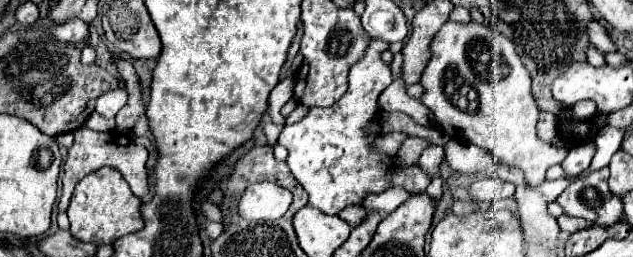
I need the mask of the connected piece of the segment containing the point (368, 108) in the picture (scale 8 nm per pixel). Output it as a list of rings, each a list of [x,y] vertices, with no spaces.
[[[370,39],[364,57],[356,65],[352,65],[352,69],[348,73],[348,91],[340,97],[340,101],[334,103],[328,109],[312,107],[304,119],[300,119],[294,125],[286,125],[280,133],[278,143],[288,149],[286,165],[292,173],[292,177],[306,189],[306,193],[310,197],[310,205],[322,209],[328,215],[338,215],[346,207],[362,205],[362,201],[368,195],[376,195],[376,193],[382,193],[382,191],[392,187],[392,169],[388,165],[392,155],[374,149],[372,145],[374,145],[374,139],[378,135],[368,131],[368,127],[378,117],[378,97],[380,97],[380,93],[394,81],[394,77],[390,73],[390,67],[380,57],[386,49],[388,49],[386,41]]]

